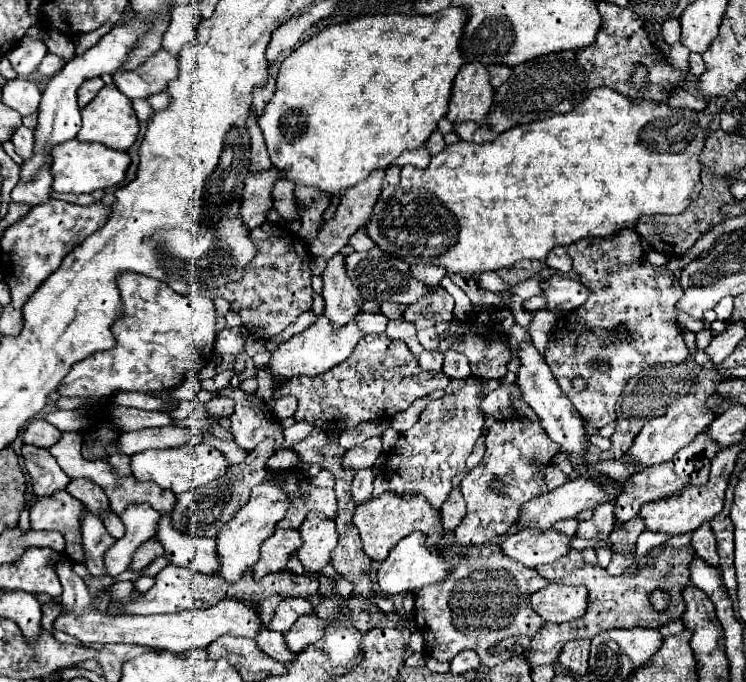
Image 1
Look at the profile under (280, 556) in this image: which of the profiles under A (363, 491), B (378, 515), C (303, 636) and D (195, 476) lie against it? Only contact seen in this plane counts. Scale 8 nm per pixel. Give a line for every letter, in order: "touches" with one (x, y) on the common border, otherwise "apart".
A: apart
B: apart
C: apart
D: apart

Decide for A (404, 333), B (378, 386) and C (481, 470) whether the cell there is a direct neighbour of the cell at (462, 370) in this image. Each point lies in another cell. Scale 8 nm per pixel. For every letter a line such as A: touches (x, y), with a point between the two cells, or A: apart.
A: apart
B: touches (446, 374)
C: apart

